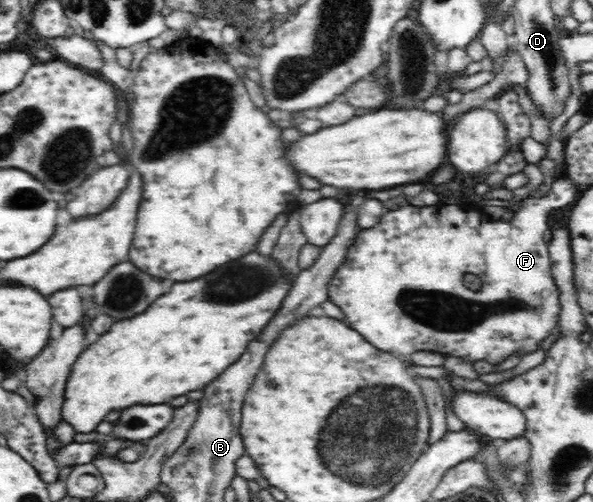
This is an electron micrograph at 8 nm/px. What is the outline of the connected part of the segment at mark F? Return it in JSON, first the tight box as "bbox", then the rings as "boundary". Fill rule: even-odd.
{"bbox":[327,175,577,363],"boundary":[[[566,175],[557,177],[551,186],[551,189],[545,195],[539,196],[539,199],[531,197],[531,199],[522,201],[521,208],[515,212],[513,221],[511,223],[501,223],[501,225],[497,225],[497,220],[485,221],[483,210],[474,206],[464,206],[461,202],[450,204],[441,201],[437,204],[437,207],[434,207],[435,211],[433,211],[433,205],[419,209],[419,207],[413,207],[410,203],[408,204],[409,207],[389,211],[387,215],[381,217],[381,221],[375,227],[361,229],[361,231],[359,231],[359,228],[357,229],[357,235],[355,235],[353,243],[347,247],[343,263],[335,269],[336,272],[329,279],[327,300],[343,309],[347,325],[351,325],[355,331],[363,333],[363,337],[367,337],[367,341],[371,341],[371,345],[375,345],[377,349],[389,351],[389,353],[411,355],[415,351],[437,351],[438,354],[444,356],[465,357],[467,361],[479,361],[481,359],[481,361],[489,361],[489,363],[501,363],[503,359],[507,359],[509,355],[513,355],[517,351],[525,355],[525,353],[531,353],[531,351],[539,349],[539,341],[543,341],[557,327],[557,321],[559,321],[559,291],[555,286],[555,281],[553,281],[553,275],[551,275],[551,260],[543,235],[545,235],[545,231],[550,229],[549,213],[569,205],[577,197],[575,184],[567,179]],[[465,273],[475,273],[483,281],[483,289],[481,291],[469,291],[465,285],[461,285],[461,277]]]}

